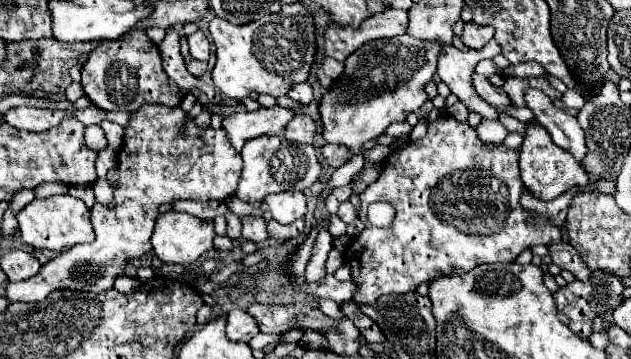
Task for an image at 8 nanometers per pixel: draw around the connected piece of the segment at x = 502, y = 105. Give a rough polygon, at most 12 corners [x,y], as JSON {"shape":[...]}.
{"shape":[[472,75],[476,91],[496,109],[512,107],[504,89],[486,77]]}

